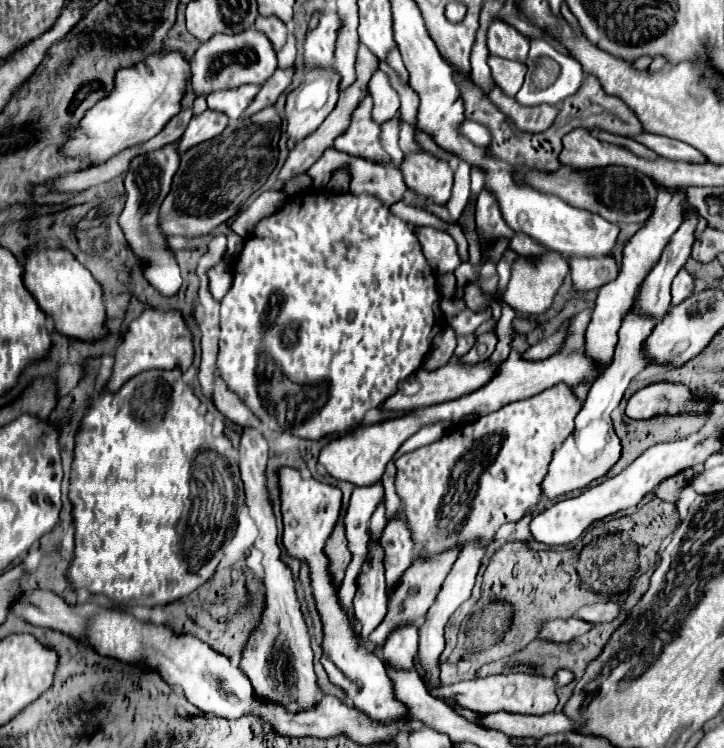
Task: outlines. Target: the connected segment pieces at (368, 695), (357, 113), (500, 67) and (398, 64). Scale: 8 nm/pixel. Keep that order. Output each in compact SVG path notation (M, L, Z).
M279 468L277 470L277 478L279 478L279 490L281 490L281 516L283 516L283 546L287 550L287 554L291 558L297 558L299 562L309 564L309 580L311 580L311 592L315 598L315 606L317 612L321 616L321 624L323 624L323 656L321 656L321 664L325 666L329 680L339 686L345 694L347 700L363 710L369 718L373 720L381 720L381 722L397 722L397 720L411 720L409 708L405 704L397 702L397 696L393 696L393 680L389 680L389 674L383 666L383 662L373 656L369 652L369 646L365 644L365 640L361 638L361 634L355 630L355 618L349 616L345 612L345 608L339 602L339 586L333 580L333 574L329 572L329 558L325 554L325 542L331 536L331 532L337 526L337 520L341 516L341 490L337 486L327 486L321 484L317 480L303 480L299 470L295 468Z
M365 94L365 100L361 100L361 104L357 104L357 108L353 110L353 120L349 122L349 130L337 136L333 146L351 156L361 156L377 164L389 164L391 158L379 144L379 126L369 116L371 108L373 100L371 96Z
M489 56L487 64L491 68L491 76L493 76L495 84L507 96L515 96L524 82L527 67L523 63L505 60L499 56Z
M397 47L393 49L387 56L386 60L387 64L396 70L396 72L401 76L402 82L408 82L409 75L408 72L404 66L401 54Z

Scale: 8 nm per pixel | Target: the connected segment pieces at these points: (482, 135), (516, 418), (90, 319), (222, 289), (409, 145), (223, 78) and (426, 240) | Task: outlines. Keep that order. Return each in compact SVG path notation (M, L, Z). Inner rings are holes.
M465 120L465 122L461 122L461 126L459 126L459 132L461 132L461 134L467 138L467 140L471 140L473 144L477 144L477 146L481 146L481 148L489 146L489 142L491 142L489 130L485 130L481 124L477 124L477 122L471 122L471 120Z
M555 384L533 398L507 404L473 422L455 424L441 440L397 458L395 486L401 496L413 540L423 542L421 556L437 554L455 544L465 546L475 538L489 542L503 524L519 522L525 510L539 500L541 480L547 474L551 454L573 432L573 418L579 410L581 402L573 396L571 388L567 384Z
M31 248L23 266L23 280L39 306L53 318L55 330L79 340L97 340L105 336L105 306L103 290L93 274L77 262L69 250Z
M221 262L209 270L209 290L217 300L225 296L231 282L233 282L233 274L229 272L229 264Z
M401 120L399 128L401 128L401 138L399 138L399 146L401 146L403 154L407 154L407 152L413 152L413 150L417 150L419 146L417 146L417 141L415 140L413 127L407 126L407 124L405 124L405 120Z
M247 28L245 32L237 32L237 36L217 34L205 44L199 46L191 60L191 84L195 94L209 94L221 88L239 86L239 84L263 84L277 68L277 56L273 52L273 44L269 38L255 30Z
M415 226L413 234L417 236L429 266L437 274L455 272L455 268L461 264L461 260L457 256L457 244L447 232L431 228L431 226Z

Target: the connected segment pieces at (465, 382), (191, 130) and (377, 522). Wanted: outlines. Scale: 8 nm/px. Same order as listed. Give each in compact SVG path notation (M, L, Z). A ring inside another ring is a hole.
M449 362L447 366L443 368L437 368L433 372L425 370L425 368L419 368L413 376L409 376L401 386L399 390L389 396L381 408L385 410L401 410L401 412L409 412L409 410L417 410L417 408L425 408L425 406L433 406L433 404L441 404L441 402L447 402L447 400L455 400L455 398L461 398L463 394L469 394L477 388L481 388L487 380L493 378L497 370L497 364L489 364L489 362L481 362L481 364L475 364L475 366L461 366L461 364L455 364L455 362ZM409 386L415 386L413 392L409 390Z
M207 108L201 114L195 114L189 122L189 128L185 130L185 134L181 136L181 140L177 144L179 152L185 152L191 146L197 146L205 140L211 140L213 136L223 132L223 128L227 126L227 120L229 118L223 112L213 112L211 108Z
M381 502L379 508L373 512L373 516L371 516L371 524L369 524L371 532L375 534L375 538L381 536L383 528L385 528L385 522L387 522L387 520L385 520L385 502Z

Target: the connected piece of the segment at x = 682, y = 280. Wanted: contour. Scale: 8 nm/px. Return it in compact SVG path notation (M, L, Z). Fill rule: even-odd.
M681 268L681 272L677 272L677 276L675 276L673 284L671 284L671 298L673 298L671 306L675 306L675 304L683 302L691 292L693 292L691 274L689 274L685 268Z

